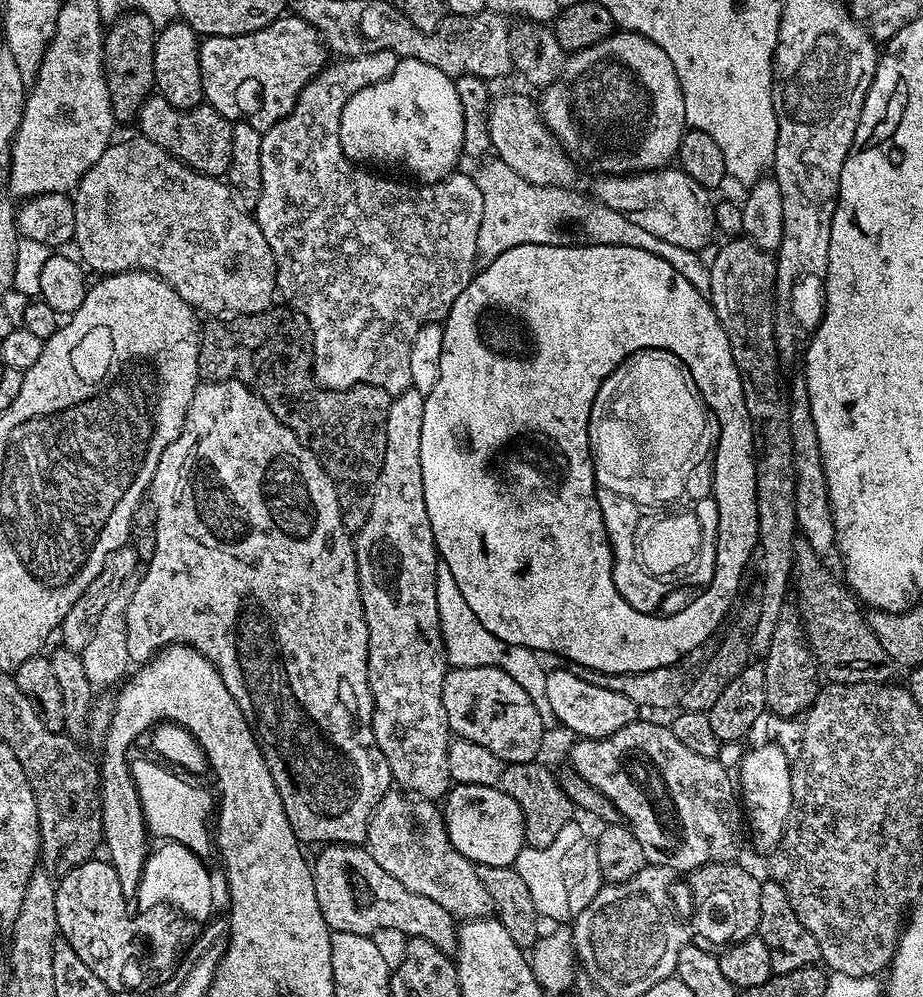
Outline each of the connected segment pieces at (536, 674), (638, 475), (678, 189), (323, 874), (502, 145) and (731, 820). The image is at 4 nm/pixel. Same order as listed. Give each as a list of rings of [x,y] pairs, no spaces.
[[[442,562],[437,563],[436,566],[436,597],[438,598],[440,633],[444,639],[444,650],[449,665],[453,668],[494,666],[498,670],[510,674],[510,678],[514,678],[514,682],[518,682],[518,686],[522,686],[522,690],[526,690],[526,694],[530,694],[530,698],[543,720],[551,721],[553,714],[550,710],[550,702],[546,699],[548,672],[540,665],[541,657],[531,648],[507,644],[502,642],[502,638],[490,634],[490,630],[486,630],[486,626],[482,626],[482,622],[478,622],[478,618],[474,618],[474,610],[470,610],[470,606],[466,606],[466,598],[462,598],[458,586],[454,582],[454,574],[450,574],[450,566],[446,566]]]
[[[639,348],[621,362],[612,373],[604,379],[594,402],[590,406],[588,419],[588,449],[592,452],[592,465],[596,475],[596,483],[606,490],[618,490],[618,494],[626,494],[641,510],[648,508],[664,508],[667,504],[676,504],[680,499],[709,499],[712,491],[712,458],[716,454],[716,443],[720,437],[718,418],[710,410],[708,403],[696,388],[694,378],[677,356],[667,352],[665,348]]]
[[[665,166],[656,169],[654,172],[637,172],[635,174],[625,174],[622,176],[605,175],[596,184],[594,196],[603,206],[616,210],[625,215],[631,222],[636,222],[638,226],[657,235],[658,238],[672,242],[676,246],[684,247],[690,252],[699,253],[708,244],[708,239],[717,231],[715,218],[713,216],[713,205],[708,202],[710,196],[709,189],[703,188],[694,178],[690,178],[678,166]]]
[[[329,844],[321,847],[316,861],[311,861],[314,894],[318,898],[318,910],[332,932],[349,932],[359,936],[371,936],[383,928],[402,930],[406,937],[426,938],[449,954],[456,950],[457,921],[438,902],[406,890],[392,872],[382,870],[369,854],[367,847],[354,844]]]
[[[512,92],[509,96],[495,97],[488,109],[488,130],[491,151],[506,162],[511,170],[517,171],[527,182],[538,186],[568,186],[573,182],[573,161],[556,141],[556,136],[540,118],[538,104],[528,96]]]
[[[644,718],[634,724],[622,726],[613,736],[601,740],[575,741],[572,748],[570,767],[582,774],[590,786],[602,790],[614,806],[618,806],[621,817],[627,827],[632,829],[634,838],[642,846],[642,854],[648,864],[657,864],[660,868],[671,868],[673,873],[687,874],[703,864],[722,862],[723,864],[737,859],[736,851],[740,848],[740,828],[742,832],[742,804],[738,799],[734,780],[728,777],[726,769],[719,759],[702,758],[694,754],[678,738],[674,738],[671,727],[651,724]]]

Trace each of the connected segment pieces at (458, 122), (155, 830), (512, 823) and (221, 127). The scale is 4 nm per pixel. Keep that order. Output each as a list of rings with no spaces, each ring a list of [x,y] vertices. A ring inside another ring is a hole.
[[[397,59],[396,69],[394,70],[394,74],[390,74],[390,78],[358,90],[358,94],[354,94],[350,98],[350,102],[346,102],[346,106],[342,110],[342,118],[340,119],[340,141],[342,142],[342,150],[348,155],[349,160],[353,162],[373,160],[376,164],[397,164],[400,168],[409,168],[417,176],[417,181],[420,182],[435,182],[446,179],[447,176],[452,175],[454,169],[459,165],[456,163],[459,162],[460,158],[462,159],[462,153],[464,151],[463,112],[458,98],[455,79],[446,74],[442,74],[442,70],[438,70],[438,66],[430,66],[421,60]]]
[[[152,760],[131,761],[132,780],[136,783],[136,789],[142,802],[144,822],[148,825],[148,831],[153,837],[161,836],[161,841],[181,843],[201,856],[208,848],[203,826],[205,812],[208,812],[208,798],[204,793],[189,788],[180,774],[171,767]],[[164,767],[164,768],[163,768]],[[172,772],[174,773],[172,773]]]
[[[457,784],[449,787],[447,796],[442,800],[446,834],[454,846],[473,864],[479,866],[502,866],[511,868],[515,865],[520,851],[525,848],[524,819],[518,802],[510,798],[499,786],[470,786]]]
[[[159,94],[144,101],[138,113],[139,135],[165,148],[175,160],[181,160],[193,172],[204,176],[223,177],[232,161],[232,124],[213,108],[175,108]]]

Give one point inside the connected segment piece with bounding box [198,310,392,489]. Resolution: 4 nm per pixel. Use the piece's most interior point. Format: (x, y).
(270, 352)

